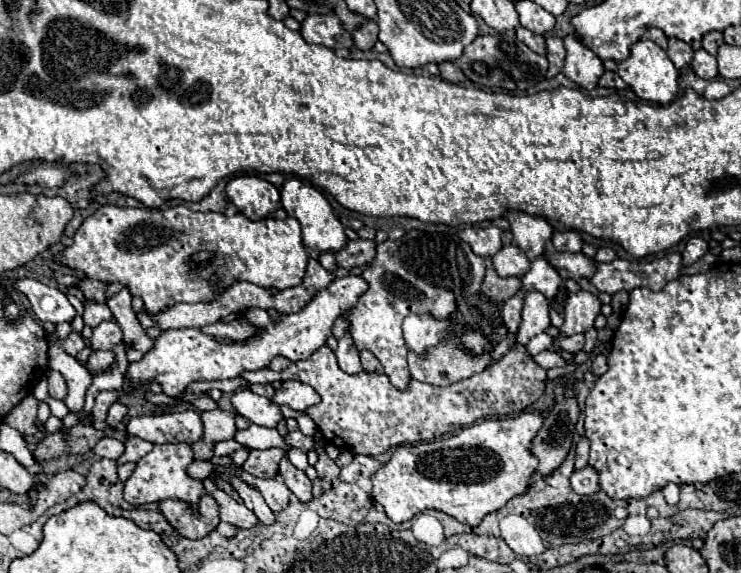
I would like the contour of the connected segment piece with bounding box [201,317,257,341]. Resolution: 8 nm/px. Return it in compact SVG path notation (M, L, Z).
M245 317L231 321L231 323L217 322L203 327L201 331L215 335L215 337L225 337L231 341L244 340L256 333L257 328L253 326Z

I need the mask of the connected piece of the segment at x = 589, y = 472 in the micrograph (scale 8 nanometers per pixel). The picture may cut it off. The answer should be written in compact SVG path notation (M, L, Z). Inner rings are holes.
M585 467L583 471L577 471L571 475L571 489L577 495L593 495L599 491L597 483L597 471L593 467Z

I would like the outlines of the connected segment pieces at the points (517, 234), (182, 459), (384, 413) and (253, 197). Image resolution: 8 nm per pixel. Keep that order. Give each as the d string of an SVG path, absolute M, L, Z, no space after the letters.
M509 211L507 221L511 223L513 245L517 245L529 257L529 261L541 257L547 243L551 241L551 225L543 217L527 215L521 211Z
M155 443L153 451L149 451L135 463L131 477L125 481L123 499L135 507L163 499L179 499L185 501L191 511L195 511L199 499L205 495L205 489L201 479L193 479L187 475L187 467L193 461L195 457L189 443Z
M327 345L319 347L309 359L293 361L281 373L263 367L247 371L247 375L241 377L251 385L287 379L311 385L321 395L321 403L309 407L305 413L315 421L317 429L325 435L325 441L337 449L349 449L351 453L369 457L377 457L397 445L431 441L445 433L459 431L477 419L521 413L543 395L547 381L545 369L533 361L525 345L511 347L499 361L491 363L481 373L445 387L411 381L407 391L399 391L385 375L365 371L347 375L339 369L335 353Z
M241 175L227 183L225 193L229 201L251 221L269 217L279 207L279 191L265 179L255 175Z

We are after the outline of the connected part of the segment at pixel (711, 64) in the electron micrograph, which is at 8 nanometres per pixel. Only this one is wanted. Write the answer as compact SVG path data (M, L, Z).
M703 49L695 51L691 67L701 79L707 79L707 81L711 81L711 79L715 79L719 75L717 59L713 55L709 55L707 51L703 51Z

